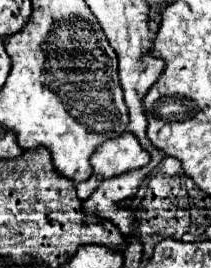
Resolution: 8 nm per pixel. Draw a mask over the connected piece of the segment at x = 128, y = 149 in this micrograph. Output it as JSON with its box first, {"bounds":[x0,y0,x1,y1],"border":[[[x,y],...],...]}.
{"bounds":[77,132,151,200],"border":[[[125,132],[115,140],[107,140],[91,156],[93,176],[85,184],[77,186],[79,198],[87,200],[103,180],[119,176],[129,170],[143,168],[145,164],[149,164],[149,160],[151,160],[149,152],[145,152],[145,148],[131,132]]]}

